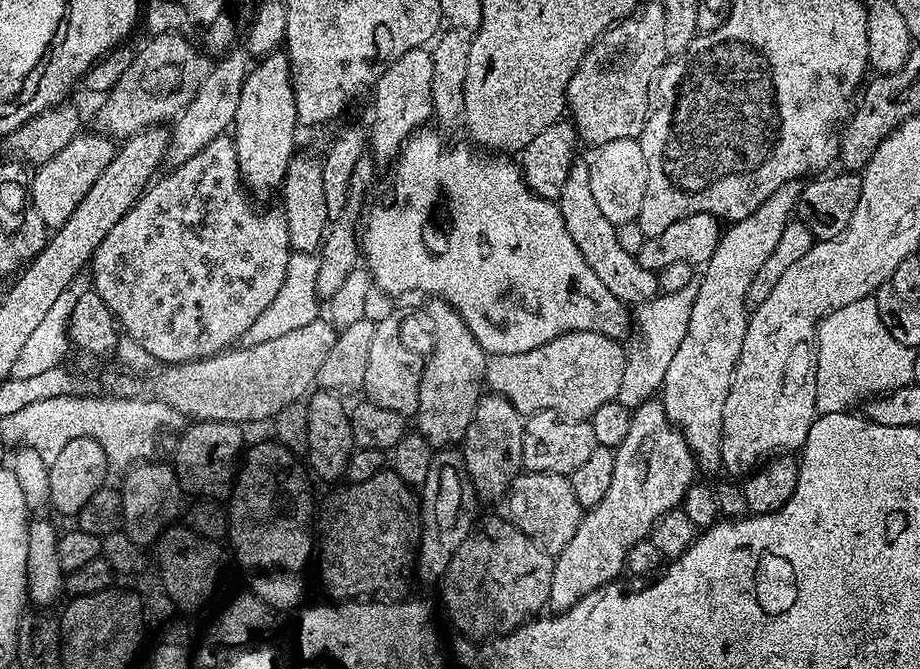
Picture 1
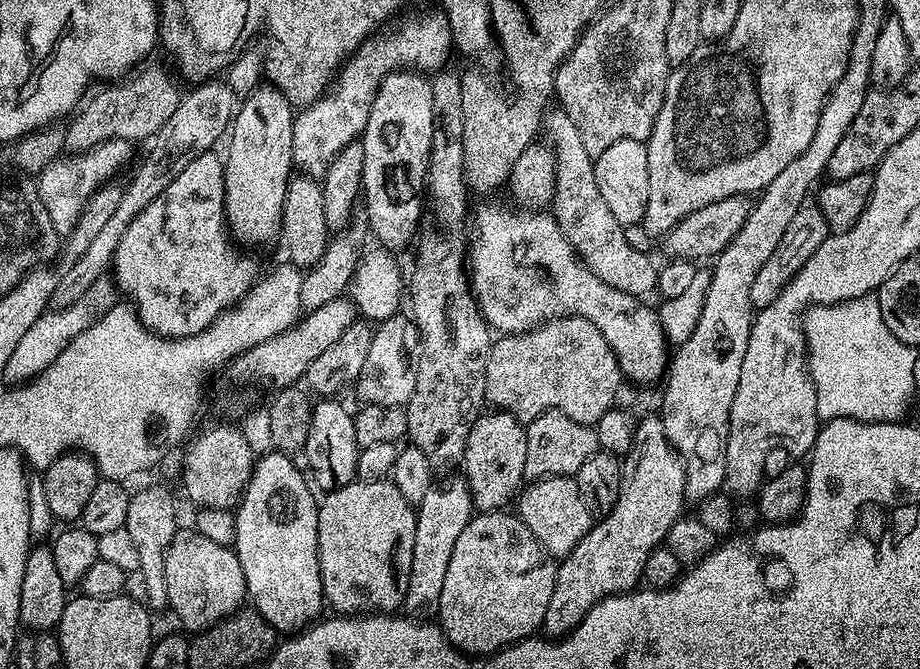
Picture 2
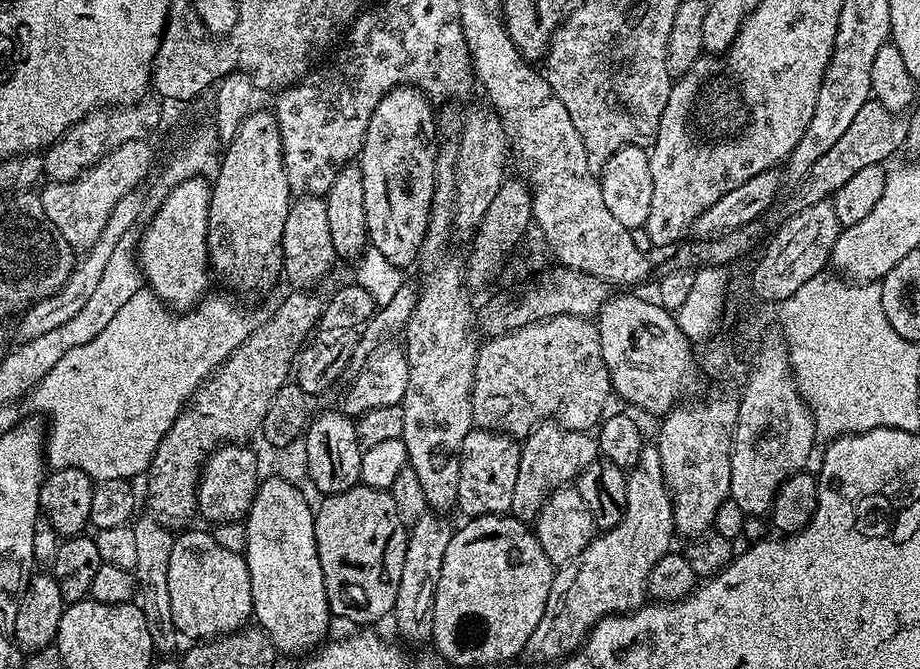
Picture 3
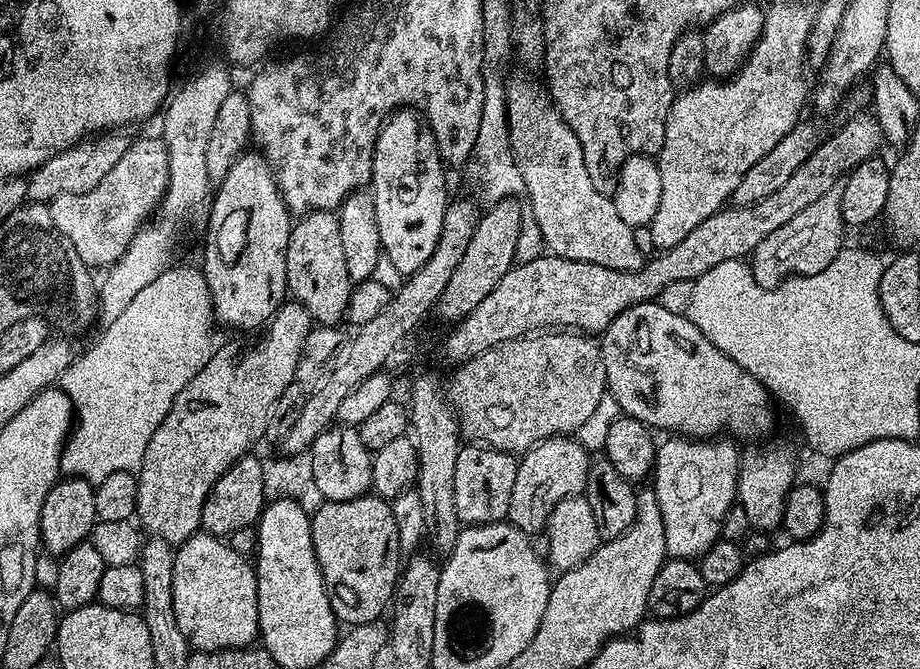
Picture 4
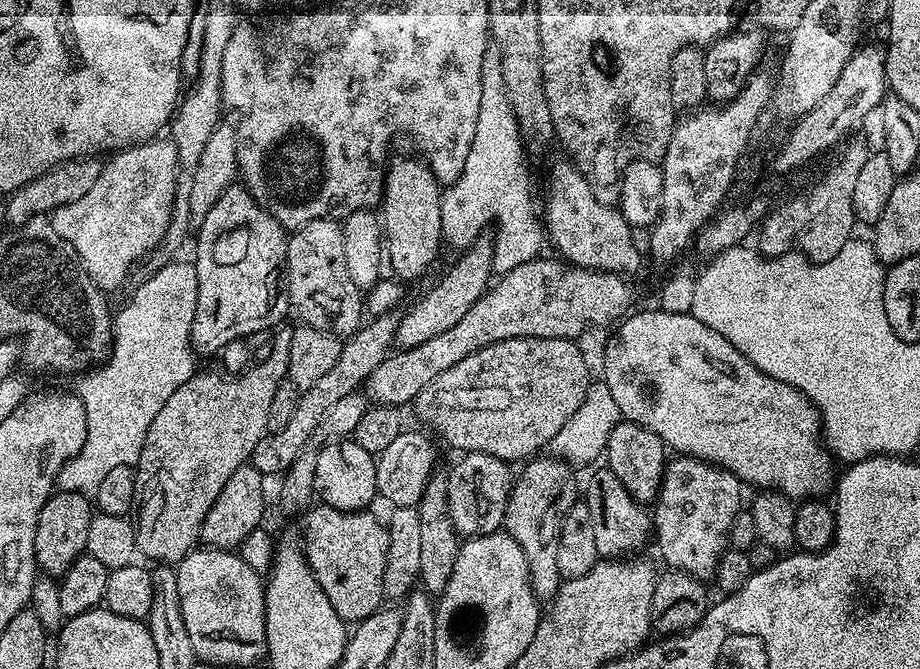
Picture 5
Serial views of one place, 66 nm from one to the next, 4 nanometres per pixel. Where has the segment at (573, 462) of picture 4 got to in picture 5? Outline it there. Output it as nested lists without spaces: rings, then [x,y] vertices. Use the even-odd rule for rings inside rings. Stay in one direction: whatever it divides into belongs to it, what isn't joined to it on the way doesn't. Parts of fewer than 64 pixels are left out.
[[[548,454],[529,459],[521,468],[524,469],[518,472],[508,495],[502,528],[510,538],[514,538],[514,542],[518,542],[518,546],[522,546],[522,554],[526,554],[534,594],[541,601],[548,602],[562,583],[558,570],[558,542],[568,505],[577,499],[576,476],[572,473],[575,471],[573,465]]]

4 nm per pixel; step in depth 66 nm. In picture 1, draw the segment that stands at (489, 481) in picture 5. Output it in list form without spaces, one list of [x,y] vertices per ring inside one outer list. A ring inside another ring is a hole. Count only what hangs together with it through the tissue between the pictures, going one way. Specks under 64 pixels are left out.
[[[497,394],[480,397],[474,418],[462,441],[462,453],[477,497],[481,501],[503,501],[510,485],[521,475],[524,468],[524,421],[525,417],[507,397]]]

